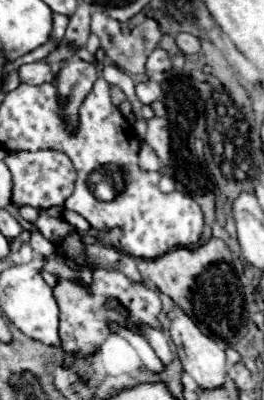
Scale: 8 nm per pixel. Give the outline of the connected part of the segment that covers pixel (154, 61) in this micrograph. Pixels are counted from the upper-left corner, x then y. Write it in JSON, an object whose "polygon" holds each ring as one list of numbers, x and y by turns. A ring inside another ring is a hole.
{"polygon":[[157,47,147,59,147,73,151,73,151,71,167,71,167,69,171,69,171,59,169,59,167,51]]}

